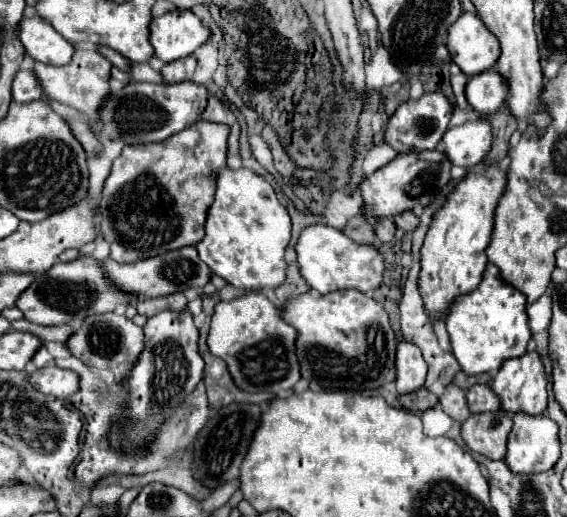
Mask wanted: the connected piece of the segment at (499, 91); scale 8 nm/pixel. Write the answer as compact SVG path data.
M490 68L482 74L472 76L466 82L466 98L478 114L488 116L494 114L506 102L508 84L494 68Z

